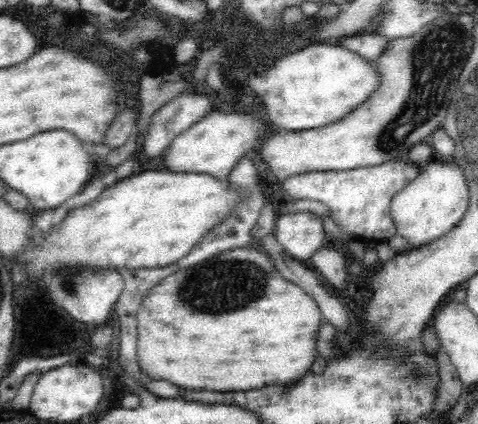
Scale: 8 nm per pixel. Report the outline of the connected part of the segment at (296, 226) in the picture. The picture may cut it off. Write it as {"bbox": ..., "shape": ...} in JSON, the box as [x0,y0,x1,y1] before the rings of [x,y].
{"bbox":[275,212,329,260],"shape":[[[292,212],[277,218],[275,238],[283,250],[295,260],[309,260],[314,252],[329,242],[320,215],[314,212]]]}

